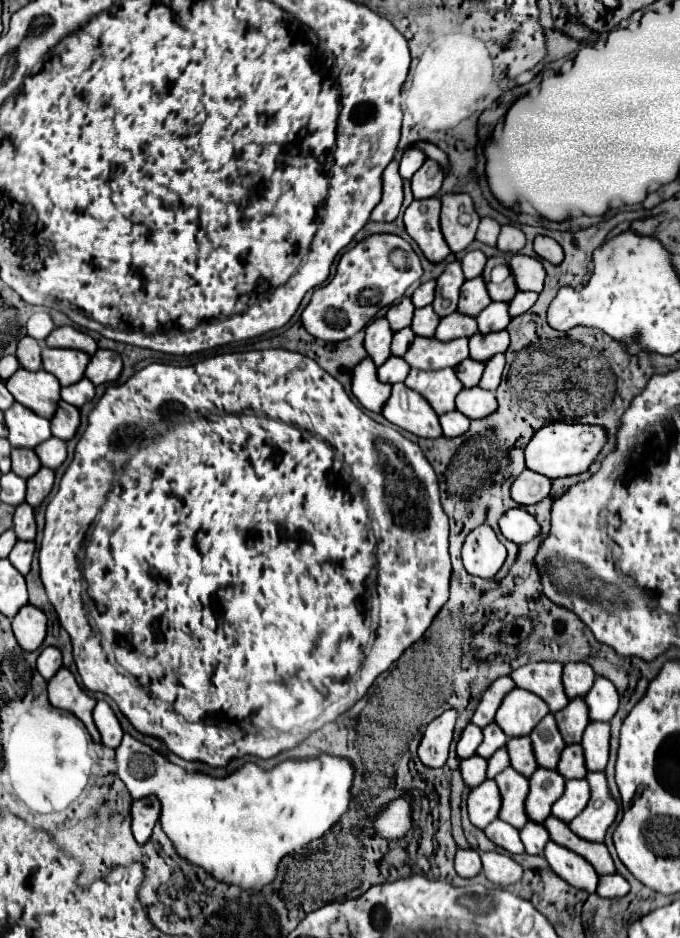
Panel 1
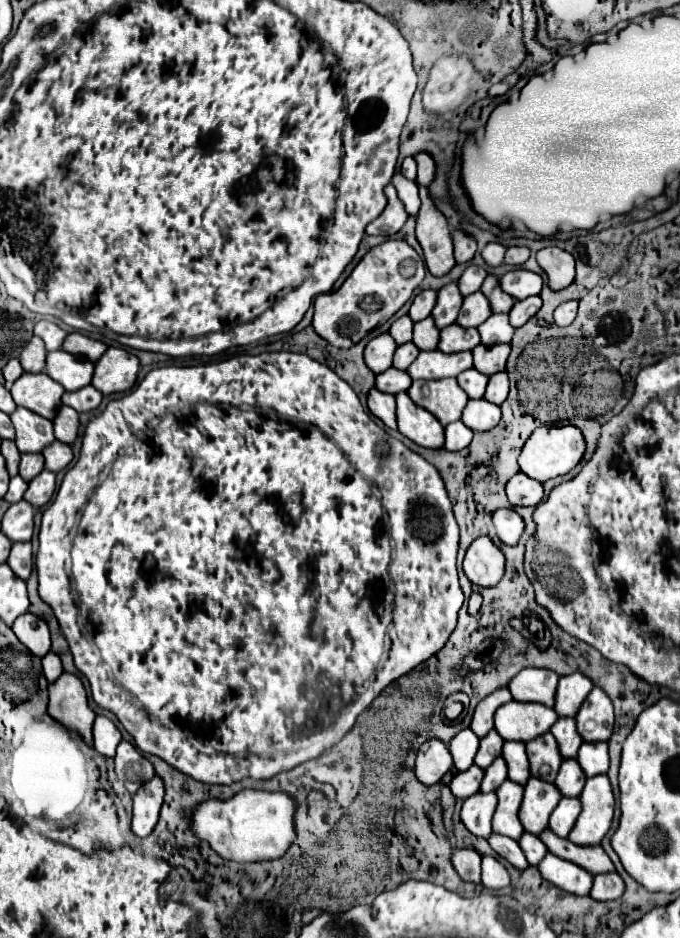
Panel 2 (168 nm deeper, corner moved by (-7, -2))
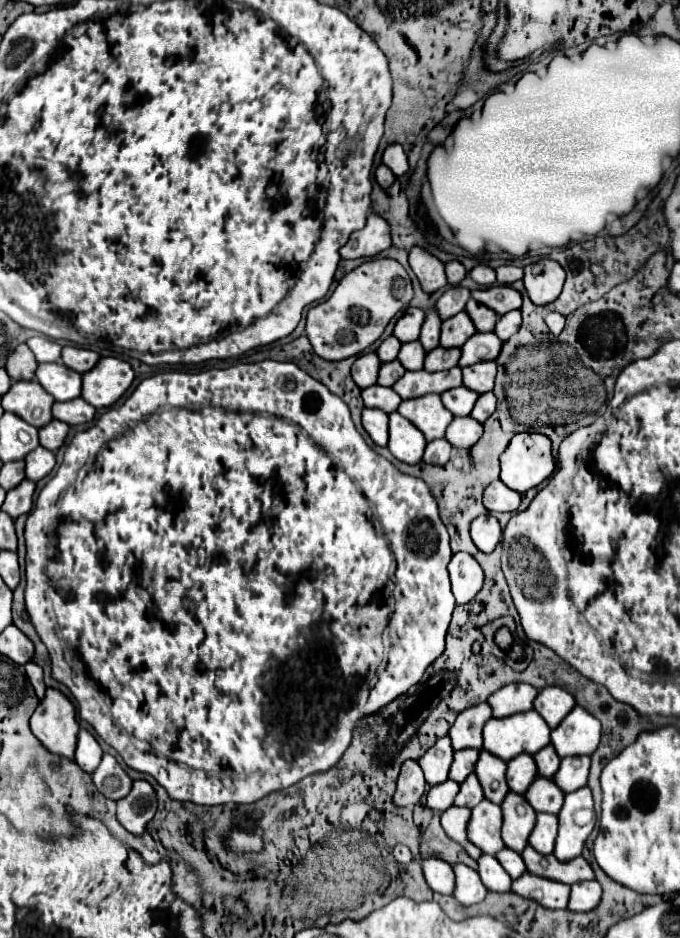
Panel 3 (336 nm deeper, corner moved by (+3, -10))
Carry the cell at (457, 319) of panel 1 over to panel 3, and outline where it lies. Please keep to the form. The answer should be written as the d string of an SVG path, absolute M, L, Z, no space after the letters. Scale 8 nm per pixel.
M435 348L427 354L425 358L425 370L427 372L441 372L441 370L449 370L453 366L457 366L461 358L461 350L459 348Z

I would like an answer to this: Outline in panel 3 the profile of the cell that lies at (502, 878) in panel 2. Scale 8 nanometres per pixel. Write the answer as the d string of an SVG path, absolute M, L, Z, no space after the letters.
M453 864L453 872L455 872L453 896L457 898L459 904L471 906L471 904L481 902L487 896L487 890L481 884L481 878L473 868L465 864Z

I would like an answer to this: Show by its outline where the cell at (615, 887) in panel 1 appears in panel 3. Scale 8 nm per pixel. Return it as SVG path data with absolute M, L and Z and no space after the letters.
M597 880L577 882L571 886L567 908L573 912L589 912L599 904L599 900L601 900L601 886Z

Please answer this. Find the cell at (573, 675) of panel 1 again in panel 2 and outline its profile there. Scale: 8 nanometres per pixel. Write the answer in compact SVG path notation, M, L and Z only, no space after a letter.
M567 674L561 676L555 696L555 712L559 716L575 716L585 696L593 690L595 684L585 674Z

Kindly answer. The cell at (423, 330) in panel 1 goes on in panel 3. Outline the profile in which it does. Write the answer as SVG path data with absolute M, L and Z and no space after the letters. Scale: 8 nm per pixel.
M407 342L401 346L397 360L405 366L405 370L421 370L425 360L425 350L419 342Z

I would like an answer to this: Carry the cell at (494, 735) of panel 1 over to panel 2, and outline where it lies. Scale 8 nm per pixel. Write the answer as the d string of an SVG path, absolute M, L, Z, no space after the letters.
M491 730L483 740L481 740L481 746L477 750L477 756L475 756L475 764L479 768L487 768L495 758L501 756L503 752L503 738L499 738L499 732L497 730Z

